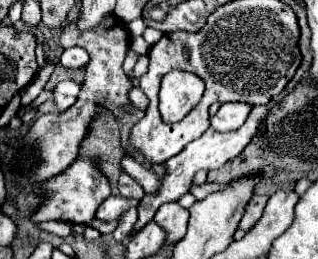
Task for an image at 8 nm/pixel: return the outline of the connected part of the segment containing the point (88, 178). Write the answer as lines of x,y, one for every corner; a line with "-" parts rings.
77,158
65,172
59,176
47,180
41,184
47,190
47,198
43,200
43,206
31,214
35,222
47,222
47,220
63,220
71,224
89,224
99,208
99,204
111,196
109,180
99,172
95,162
87,162
83,158

